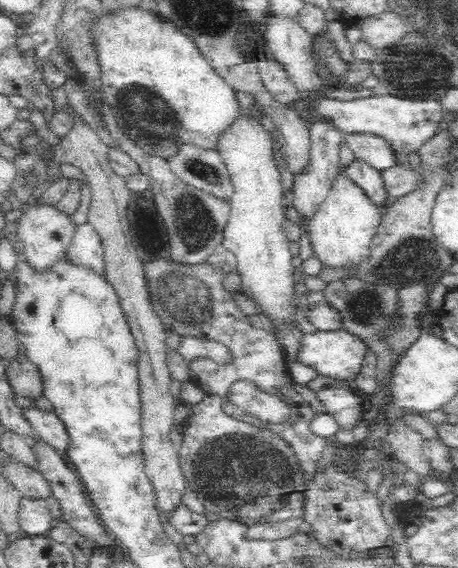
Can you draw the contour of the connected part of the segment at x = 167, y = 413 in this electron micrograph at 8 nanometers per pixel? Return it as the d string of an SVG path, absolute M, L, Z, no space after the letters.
M77 116L75 127L54 145L57 163L71 163L81 169L90 184L91 201L86 222L101 236L104 249L104 276L116 289L120 306L130 325L139 350L138 374L142 406L142 445L145 474L153 482L158 497L158 509L165 519L175 505L181 504L186 486L179 466L178 453L170 441L175 407L179 400L170 392L170 376L165 357L165 322L152 306L154 290L147 279L144 261L135 251L130 234L129 204L131 190L123 176L117 175L109 165L107 146L96 132Z

